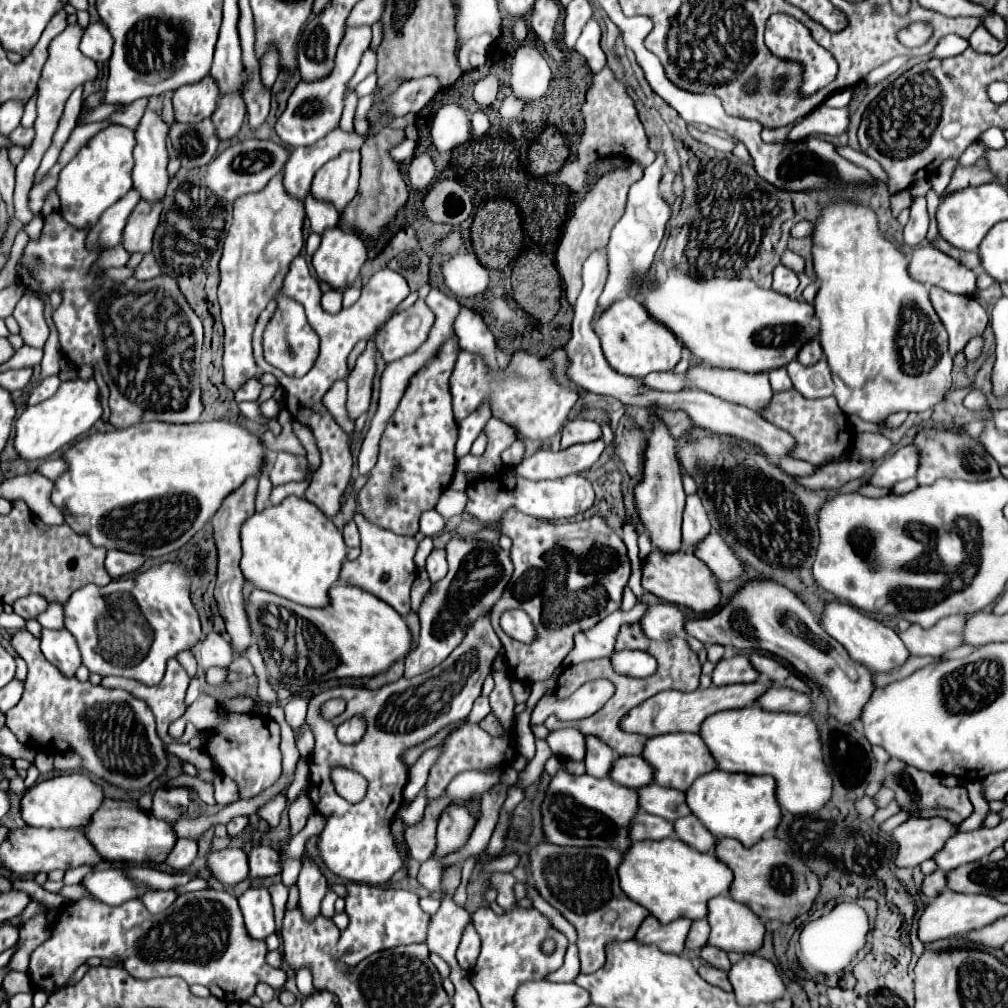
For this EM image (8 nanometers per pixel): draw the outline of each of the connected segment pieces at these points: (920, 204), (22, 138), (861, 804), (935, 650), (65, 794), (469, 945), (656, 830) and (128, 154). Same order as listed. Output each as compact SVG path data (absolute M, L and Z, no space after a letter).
M918 197L914 199L910 207L910 221L904 227L904 243L910 247L920 245L926 239L928 231L928 211L926 211L926 199Z
M18 127L18 129L14 129L14 131L10 133L10 137L12 137L12 143L14 143L14 145L28 145L28 143L32 143L32 139L34 139L34 129Z
M862 797L856 803L856 811L858 811L860 817L874 817L874 813L878 811L878 805L876 805L874 797Z
M954 615L940 619L930 629L924 629L920 625L910 625L910 629L902 631L900 637L904 639L912 655L938 657L964 643L966 621L968 621L966 615Z
M60 775L42 783L36 783L22 797L22 819L30 827L46 827L46 829L84 829L90 825L96 809L104 803L104 791L100 785L92 783L88 775Z
M468 923L462 933L462 941L458 945L458 951L456 951L456 961L462 969L472 969L478 953L480 953L480 937L478 937L474 925Z
M642 811L636 815L636 821L632 821L632 841L666 839L672 835L674 835L674 825L664 821L662 817L652 817Z
M110 125L100 131L100 135L92 137L84 149L62 169L58 181L58 197L60 197L60 215L78 229L86 229L98 223L102 213L120 201L128 189L132 189L132 149L136 147L136 137L130 129L122 125Z

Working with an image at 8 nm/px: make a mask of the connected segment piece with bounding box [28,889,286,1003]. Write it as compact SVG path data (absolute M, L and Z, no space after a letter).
M202 889L194 893L180 895L164 913L150 915L140 899L130 899L118 907L110 907L98 899L84 897L78 901L72 901L64 907L64 911L58 915L50 929L50 937L32 951L28 975L36 989L44 993L56 993L68 985L74 971L84 965L92 957L100 959L112 959L122 963L122 967L136 979L154 979L154 977L170 977L178 975L188 985L204 985L212 991L214 997L226 1003L244 1003L252 993L254 987L264 981L274 989L282 989L286 983L286 971L274 969L266 963L266 943L256 941L248 937L242 913L238 909L238 899L226 891L214 891L214 889Z

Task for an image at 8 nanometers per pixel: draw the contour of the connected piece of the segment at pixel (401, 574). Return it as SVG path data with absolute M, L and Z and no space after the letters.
M360 513L354 515L354 521L362 537L362 555L356 561L346 561L342 565L340 579L380 597L382 601L392 605L400 615L406 615L410 611L410 587L412 581L416 579L416 563L414 563L414 555L418 549L416 539L410 535L396 535L390 533L388 529L372 525Z

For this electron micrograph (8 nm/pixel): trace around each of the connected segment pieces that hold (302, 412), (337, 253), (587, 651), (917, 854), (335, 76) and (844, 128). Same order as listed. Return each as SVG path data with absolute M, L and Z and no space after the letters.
M298 255L292 263L290 263L290 271L282 283L282 293L294 301L298 301L305 309L307 319L312 328L316 331L320 337L320 355L314 363L314 367L310 369L308 375L300 377L300 379L294 379L294 377L288 377L280 371L274 371L272 365L268 365L262 357L262 339L265 328L274 313L274 307L276 307L276 299L268 303L268 307L260 313L260 321L256 323L256 331L254 331L254 359L256 359L256 365L262 369L262 371L268 371L272 373L278 383L286 389L286 409L290 411L290 415L300 423L304 425L306 429L312 431L314 439L316 439L316 445L318 445L318 451L320 451L320 467L318 471L312 475L310 479L310 485L304 493L304 499L308 499L310 503L314 503L328 519L332 519L334 515L338 515L340 507L342 507L342 495L346 491L346 487L350 485L350 479L352 479L352 465L354 465L354 457L352 457L352 437L334 421L334 417L330 415L330 411L322 405L322 397L324 393L332 387L332 383L336 381L346 381L348 375L350 375L350 369L346 365L346 359L352 351L352 347L360 341L360 339L368 339L372 335L372 331L376 331L392 313L392 309L402 303L410 289L408 289L408 283L404 281L404 277L400 277L400 273L396 271L390 271L390 269L382 269L378 273L372 275L372 279L362 287L362 295L360 299L348 307L348 309L342 309L340 313L332 315L332 313L326 313L320 305L320 285L318 281L310 275L308 271L308 265L304 261L302 255Z
M336 227L336 229L328 229L322 235L322 243L312 257L312 267L318 275L318 279L326 281L332 289L346 289L360 277L360 271L362 271L366 259L368 259L368 249L366 249L364 241L358 235L342 233Z
M638 603L630 611L618 609L612 615L608 615L604 621L594 625L592 629L576 633L574 647L566 655L564 665L568 667L568 665L578 665L584 661L608 657L614 651L614 641L616 641L616 635L620 633L620 627L636 623L642 615L644 615L644 603Z
M910 817L906 823L892 831L898 841L898 867L916 867L932 859L950 837L958 833L958 825L942 817Z
M360 27L360 29L352 29L344 35L342 43L338 45L336 51L336 59L334 59L334 67L332 71L316 81L300 81L298 87L294 89L294 93L288 99L288 107L286 111L280 115L278 119L278 137L282 143L298 147L298 145L312 145L316 143L320 137L326 137L334 127L338 127L340 119L342 119L342 109L344 109L344 101L350 95L350 79L358 69L358 63L362 59L362 53L368 49L372 39L372 31L368 27Z
M820 105L810 115L806 115L798 125L792 127L792 131L788 133L788 141L796 141L798 137L806 139L814 133L838 137L842 133L848 133L848 127L850 127L850 105L842 109L830 109L826 105Z

